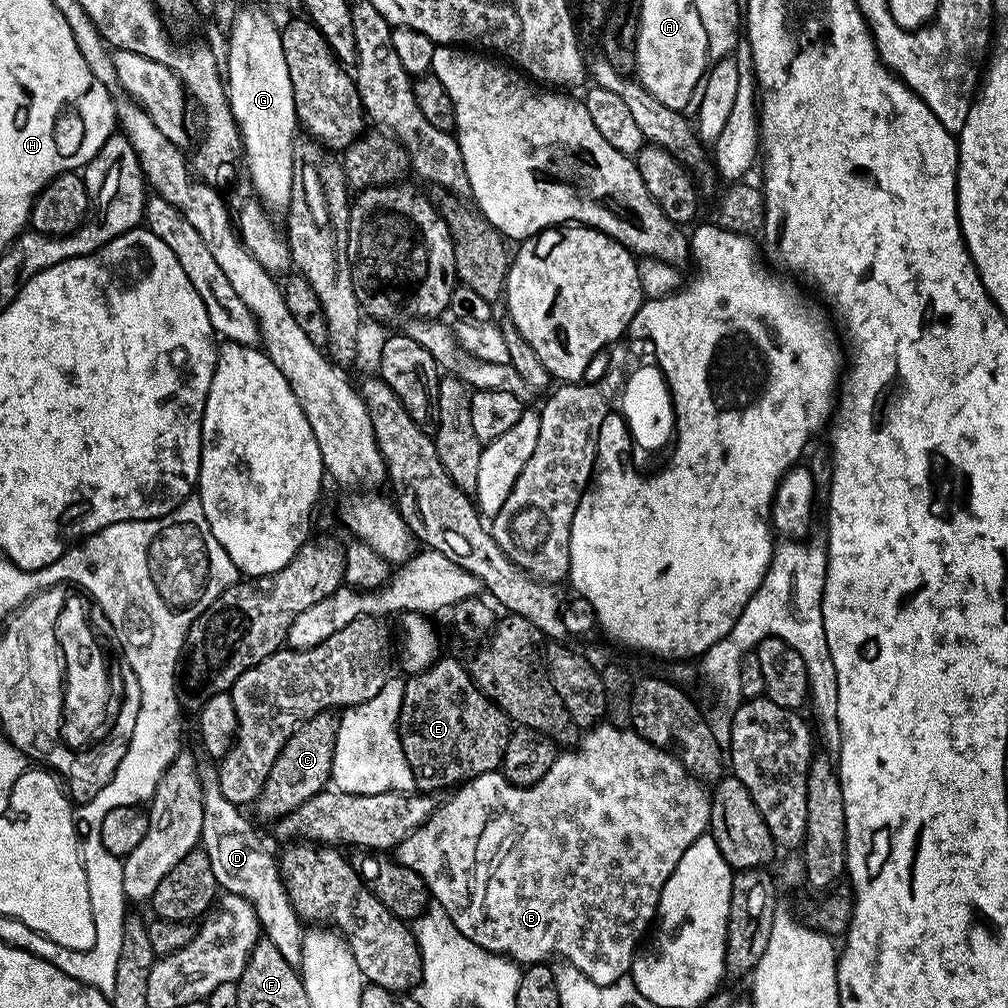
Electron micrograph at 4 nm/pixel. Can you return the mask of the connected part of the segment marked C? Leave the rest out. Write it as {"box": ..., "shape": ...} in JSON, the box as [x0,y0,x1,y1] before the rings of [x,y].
{"box":[254,710,339,822],"shape":[[[325,710],[296,727],[292,737],[282,746],[274,766],[270,766],[270,774],[266,774],[266,782],[254,801],[254,809],[262,819],[275,822],[329,787],[339,725],[339,719]]]}

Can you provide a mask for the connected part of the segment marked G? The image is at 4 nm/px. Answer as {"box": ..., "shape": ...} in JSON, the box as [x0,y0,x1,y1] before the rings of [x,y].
{"box":[226,6,298,210],"shape":[[[245,6],[233,18],[228,32],[226,87],[228,101],[244,143],[248,178],[259,203],[269,210],[287,209],[294,182],[294,142],[298,121],[294,86],[282,50],[280,28],[260,8]]]}

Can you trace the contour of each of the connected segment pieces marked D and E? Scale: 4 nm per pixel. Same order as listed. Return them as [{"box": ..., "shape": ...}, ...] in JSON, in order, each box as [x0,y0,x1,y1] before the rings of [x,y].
[{"box":[200,767,304,966],"shape":[[[215,767],[200,768],[200,785],[202,786],[202,834],[200,844],[206,858],[210,858],[210,867],[214,870],[217,885],[225,893],[246,898],[254,906],[260,919],[263,935],[278,951],[282,958],[293,966],[299,965],[302,954],[304,932],[299,914],[288,897],[288,885],[280,875],[277,857],[272,856],[264,840],[252,829],[252,824],[243,816],[241,809],[222,794],[220,773]]]},{"box":[398,658,514,794],"shape":[[[440,658],[429,668],[423,668],[409,677],[404,680],[398,731],[416,788],[429,794],[440,794],[443,788],[452,790],[466,780],[497,771],[504,763],[506,742],[511,738],[514,728],[508,715],[472,681],[471,671],[456,660]]]}]

